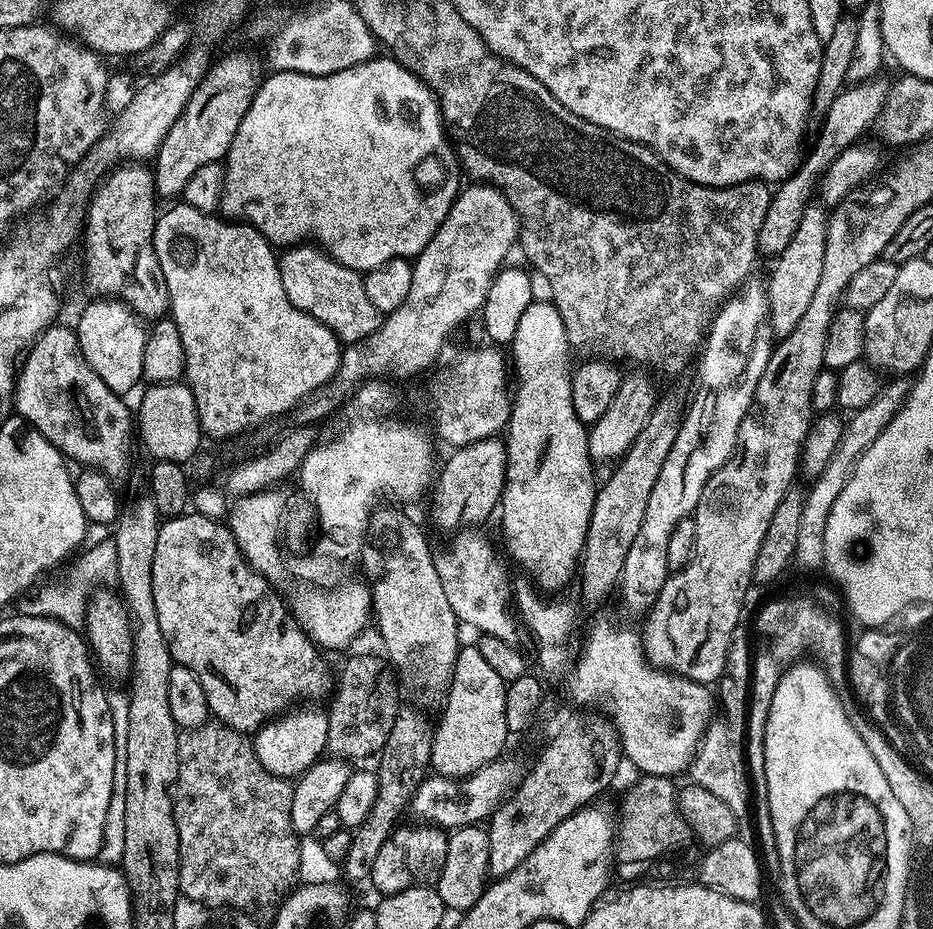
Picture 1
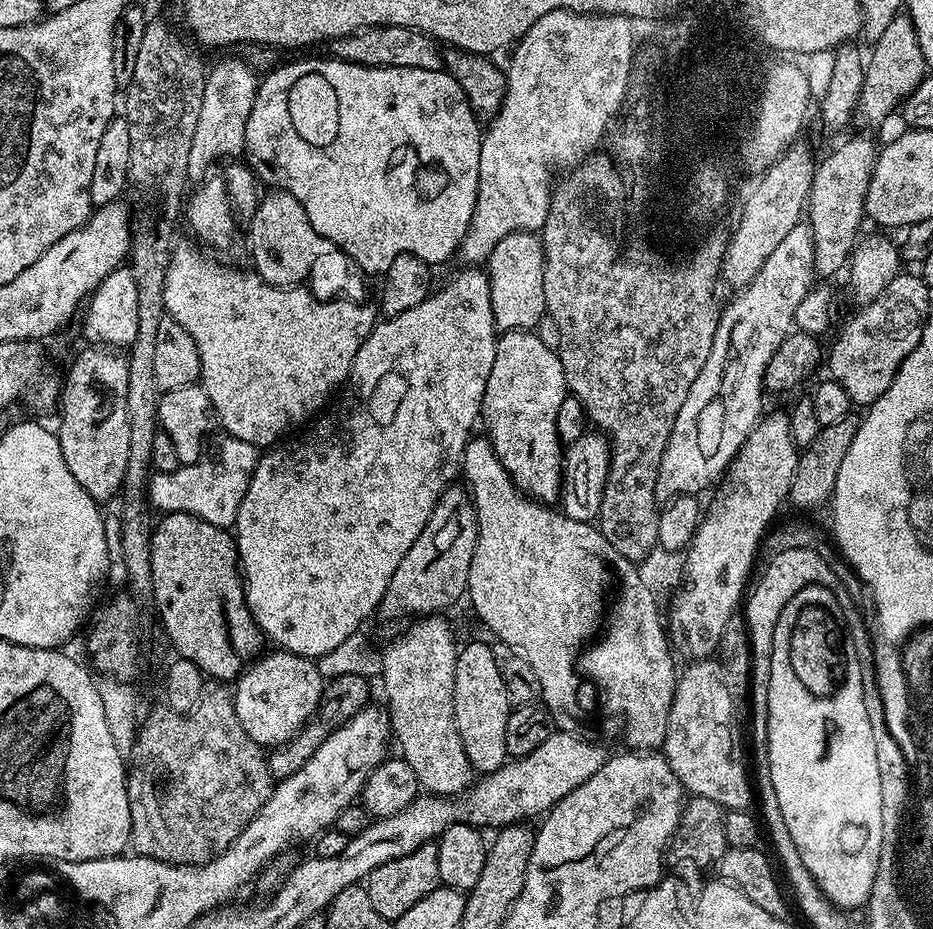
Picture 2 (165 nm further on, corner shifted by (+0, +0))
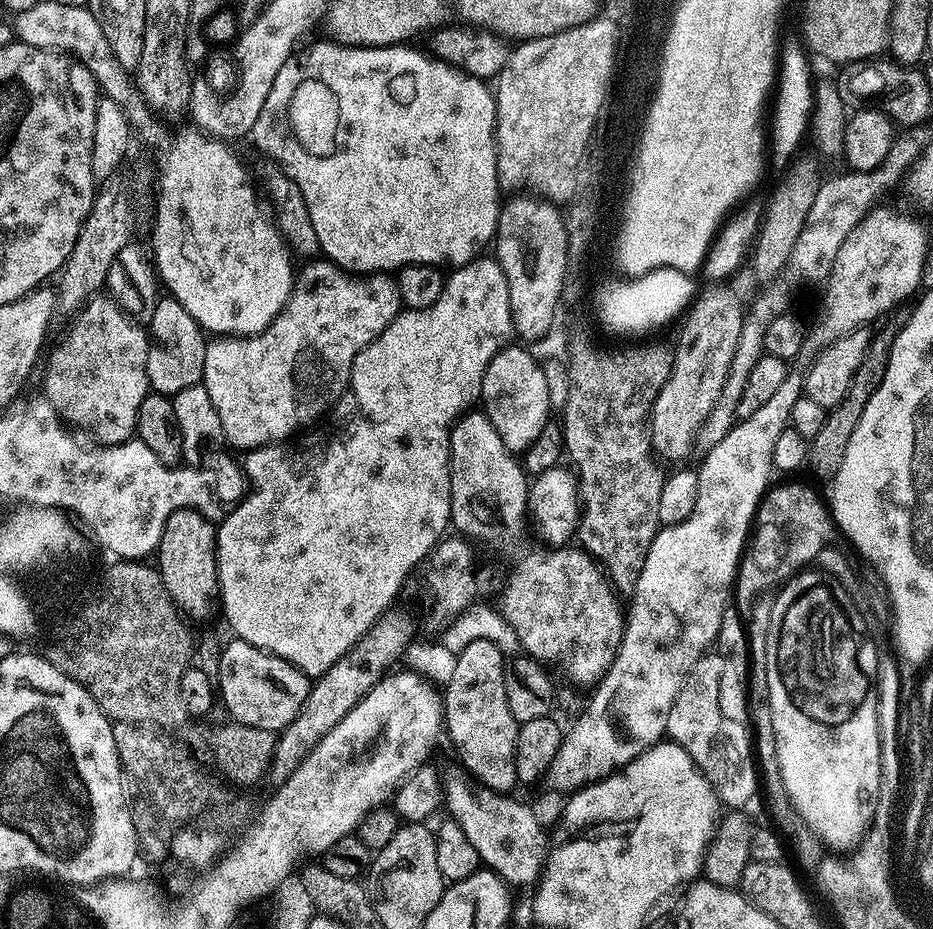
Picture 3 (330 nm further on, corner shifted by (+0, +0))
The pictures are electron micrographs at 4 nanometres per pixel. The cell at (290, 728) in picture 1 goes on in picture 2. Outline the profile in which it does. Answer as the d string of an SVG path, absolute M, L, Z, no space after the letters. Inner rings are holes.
M283 650L272 651L276 652L270 653L269 656L261 655L255 662L249 663L234 684L236 687L234 703L238 722L242 722L242 730L246 730L246 734L250 734L250 738L254 738L254 742L261 746L279 746L288 743L316 716L326 687L326 680L321 676L315 659L295 656L293 652Z

